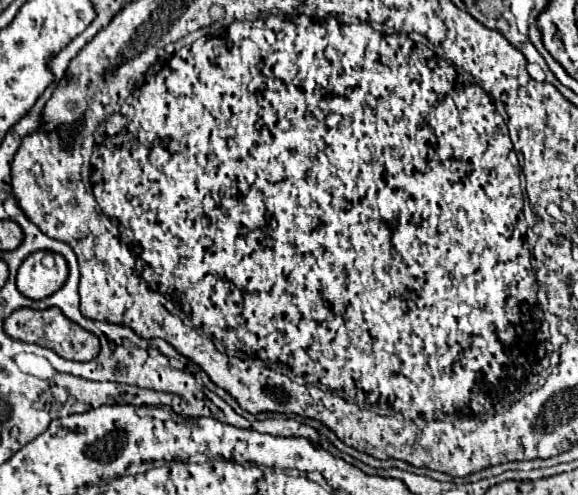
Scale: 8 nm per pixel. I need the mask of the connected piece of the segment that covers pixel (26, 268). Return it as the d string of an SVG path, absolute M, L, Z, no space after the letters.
M34 252L30 254L16 276L16 286L20 294L32 300L42 300L54 294L68 278L68 264L60 254Z

